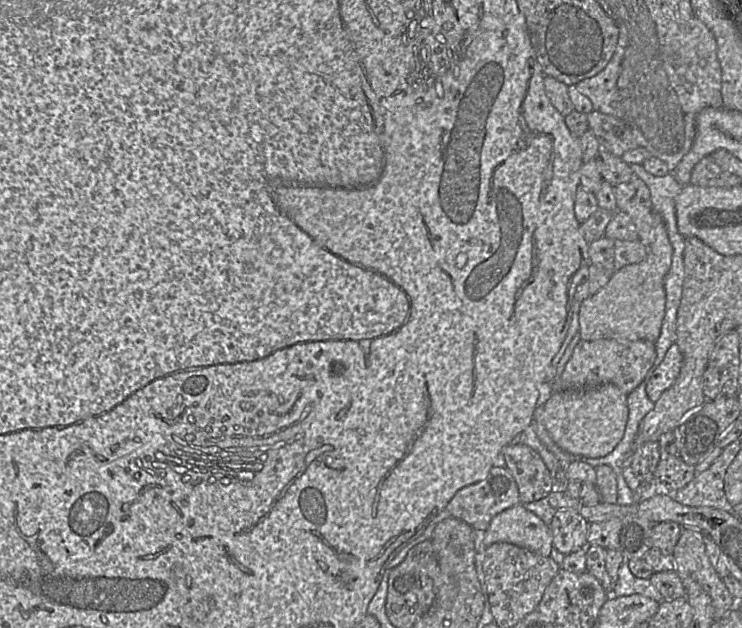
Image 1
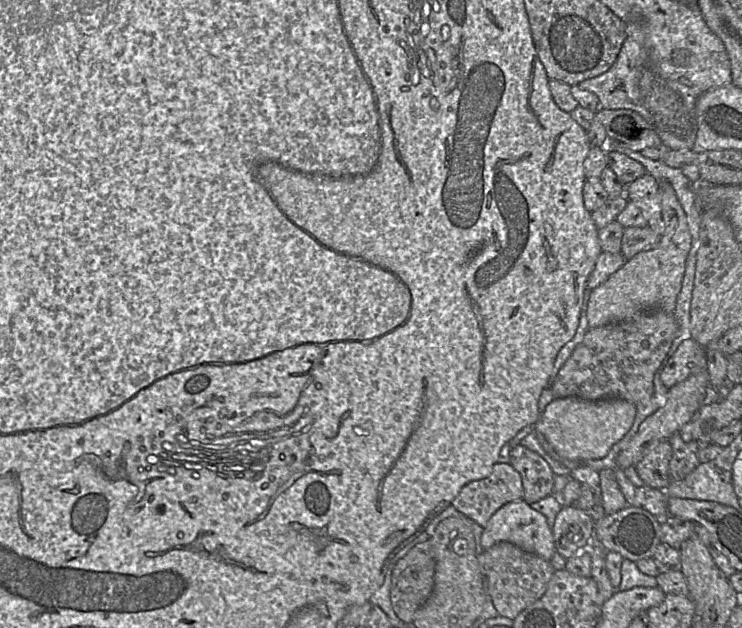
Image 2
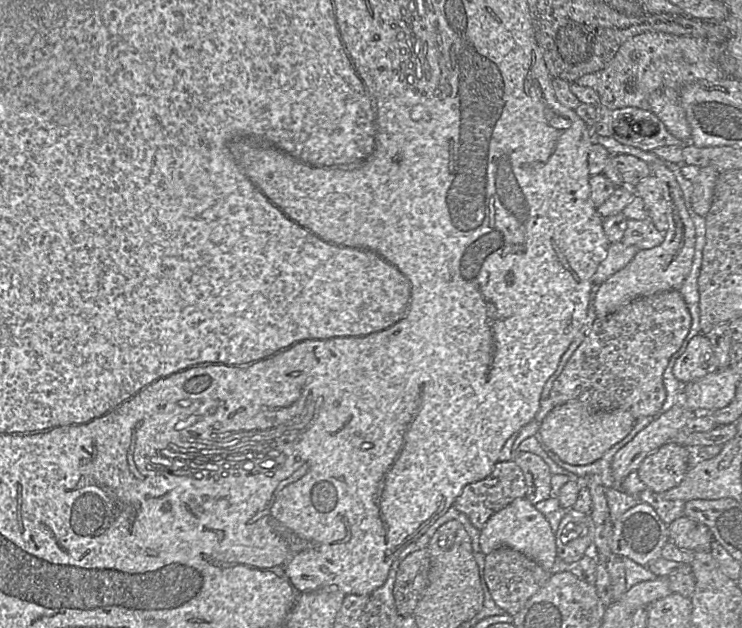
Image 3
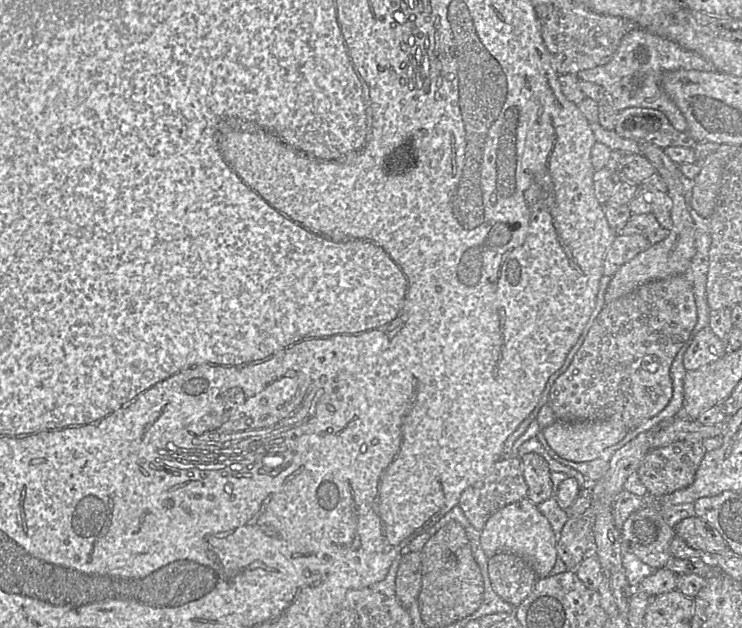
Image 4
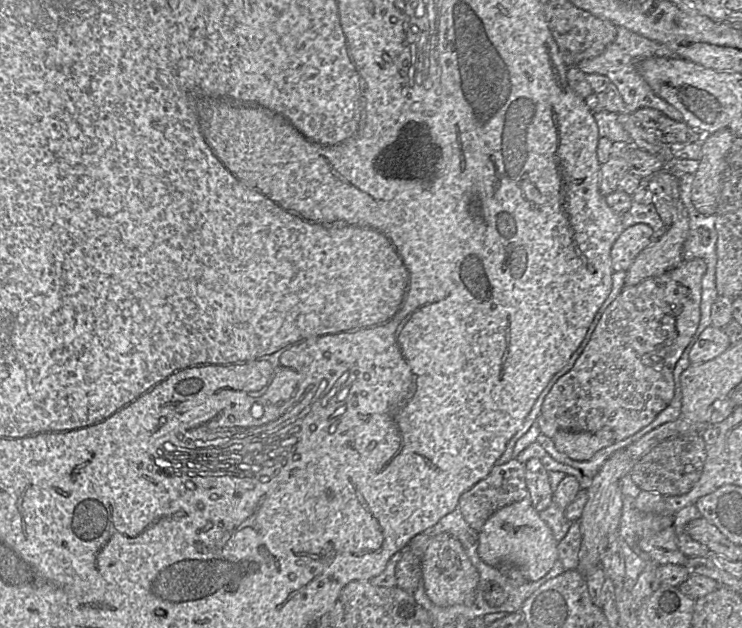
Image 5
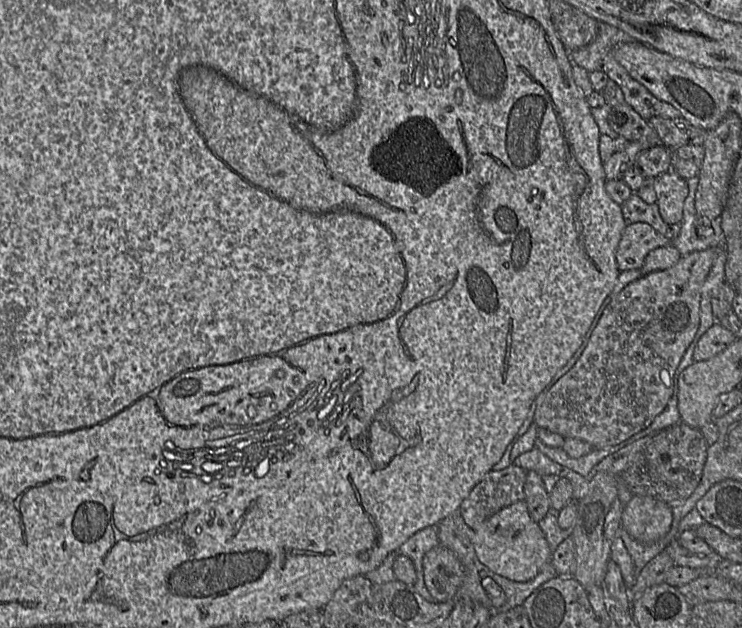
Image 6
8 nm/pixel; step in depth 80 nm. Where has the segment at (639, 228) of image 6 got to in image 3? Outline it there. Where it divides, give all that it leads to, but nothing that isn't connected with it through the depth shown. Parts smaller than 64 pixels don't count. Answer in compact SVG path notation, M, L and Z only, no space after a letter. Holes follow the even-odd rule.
M622 241L610 243L606 257L599 263L592 276L592 284L601 285L610 276L624 268L638 251L636 246L626 245Z

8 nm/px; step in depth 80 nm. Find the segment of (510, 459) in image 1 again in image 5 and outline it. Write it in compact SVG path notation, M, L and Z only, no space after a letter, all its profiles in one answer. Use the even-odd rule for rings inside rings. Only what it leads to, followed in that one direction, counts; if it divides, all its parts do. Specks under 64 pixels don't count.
M531 458L525 463L525 480L528 498L537 512L544 511L553 501L548 471L541 461Z

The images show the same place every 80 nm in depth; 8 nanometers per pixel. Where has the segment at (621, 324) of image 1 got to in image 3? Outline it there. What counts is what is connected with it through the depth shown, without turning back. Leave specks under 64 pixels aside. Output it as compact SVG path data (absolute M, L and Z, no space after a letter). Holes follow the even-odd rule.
M655 162L649 166L651 167L652 174L660 183L662 195L667 204L667 218L669 221L668 230L665 232L665 238L660 245L651 249L639 250L624 268L610 276L599 286L594 298L594 310L597 318L605 317L614 313L639 297L650 296L670 290L679 290L684 279L690 272L695 253L695 229L693 221L686 209L682 191L673 172L665 163Z

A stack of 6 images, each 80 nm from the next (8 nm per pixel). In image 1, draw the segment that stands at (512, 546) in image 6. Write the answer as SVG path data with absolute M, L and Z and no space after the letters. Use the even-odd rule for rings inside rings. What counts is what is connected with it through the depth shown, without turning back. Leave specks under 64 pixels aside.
M519 503L497 514L485 531L486 547L496 542L507 542L528 549L544 557L552 550L552 533L534 513Z

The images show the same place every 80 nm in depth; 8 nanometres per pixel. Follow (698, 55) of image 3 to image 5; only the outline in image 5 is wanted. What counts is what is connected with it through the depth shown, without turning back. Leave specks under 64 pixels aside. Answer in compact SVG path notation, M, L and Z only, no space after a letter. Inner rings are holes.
M618 27L615 39L599 56L583 60L576 66L585 74L595 73L606 76L621 94L627 113L632 114L640 108L653 108L672 120L683 121L681 112L659 97L640 75L638 71L639 63L651 57L677 56L664 44L650 40L624 27Z

